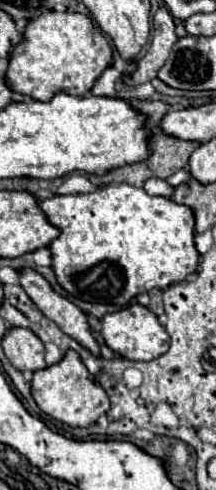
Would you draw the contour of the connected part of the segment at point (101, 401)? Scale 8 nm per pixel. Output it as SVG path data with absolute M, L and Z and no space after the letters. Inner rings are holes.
M68 350L62 362L34 374L32 398L44 414L72 428L88 428L96 424L96 420L110 410L110 402L104 388L92 378L92 374L88 374L86 366L82 364L80 356L74 350Z

